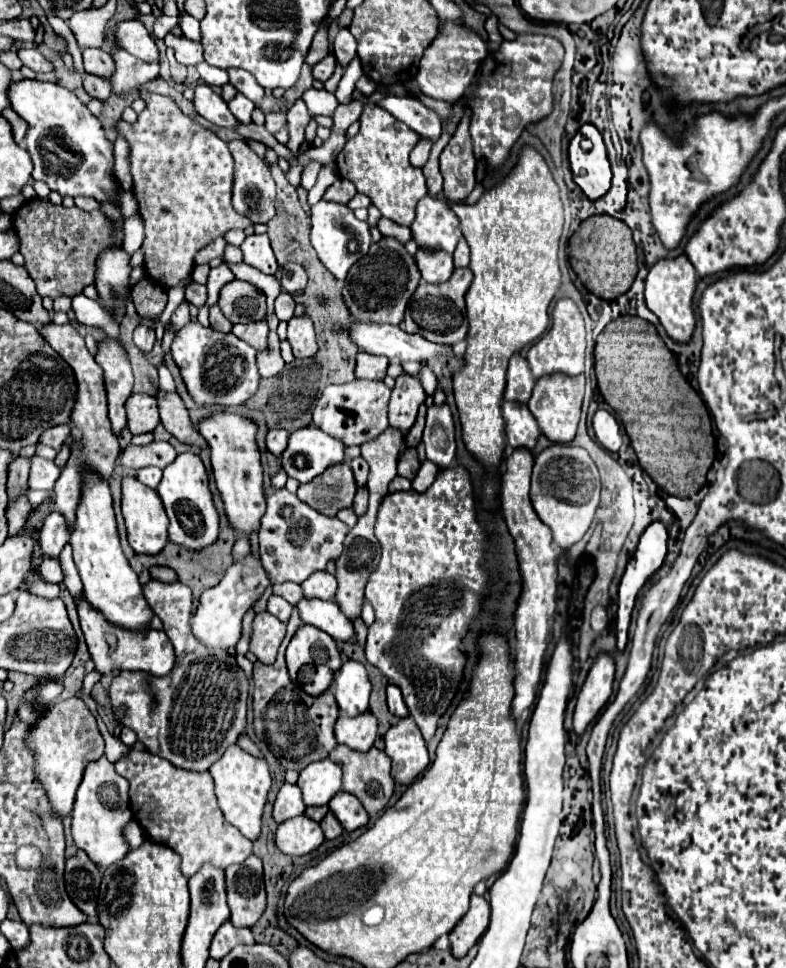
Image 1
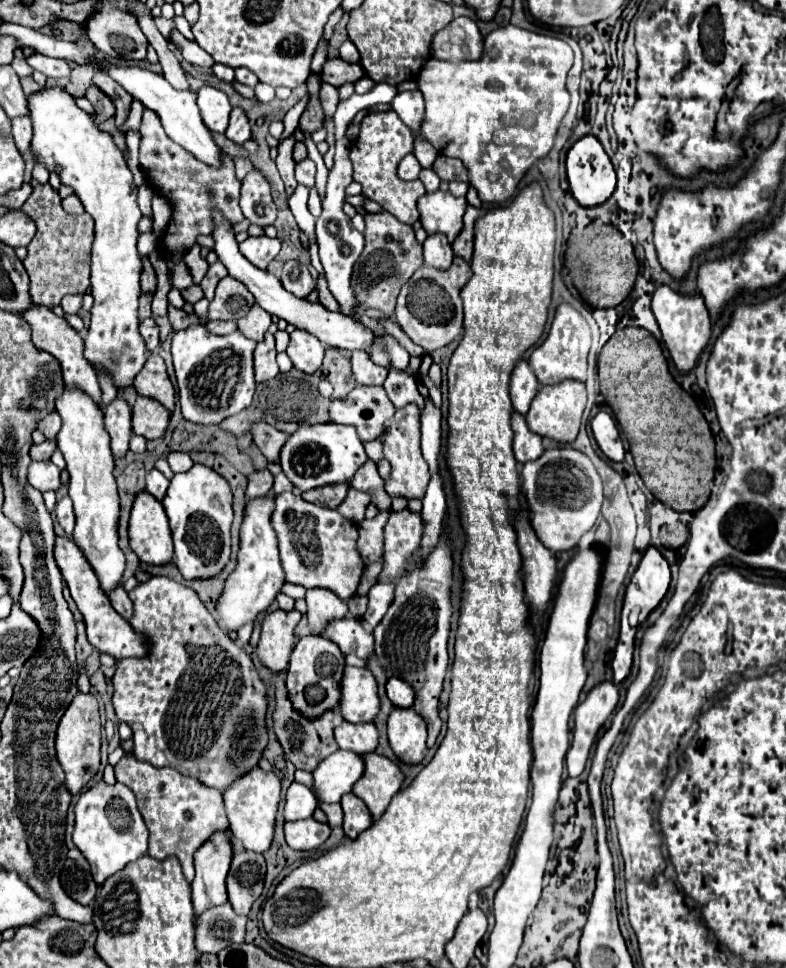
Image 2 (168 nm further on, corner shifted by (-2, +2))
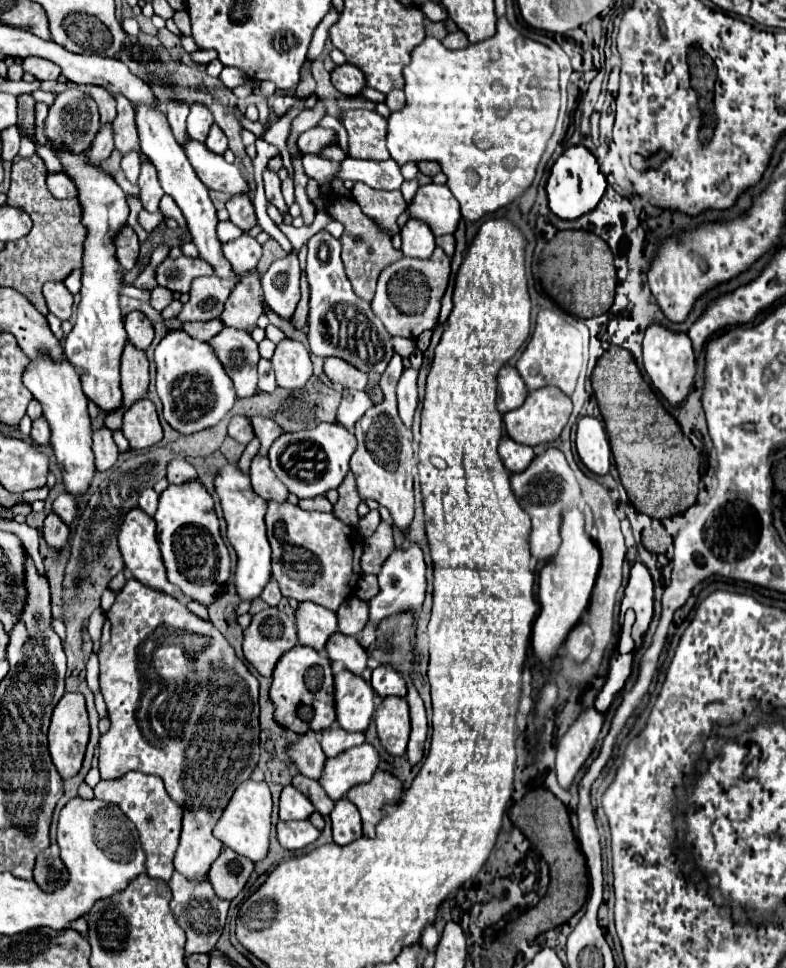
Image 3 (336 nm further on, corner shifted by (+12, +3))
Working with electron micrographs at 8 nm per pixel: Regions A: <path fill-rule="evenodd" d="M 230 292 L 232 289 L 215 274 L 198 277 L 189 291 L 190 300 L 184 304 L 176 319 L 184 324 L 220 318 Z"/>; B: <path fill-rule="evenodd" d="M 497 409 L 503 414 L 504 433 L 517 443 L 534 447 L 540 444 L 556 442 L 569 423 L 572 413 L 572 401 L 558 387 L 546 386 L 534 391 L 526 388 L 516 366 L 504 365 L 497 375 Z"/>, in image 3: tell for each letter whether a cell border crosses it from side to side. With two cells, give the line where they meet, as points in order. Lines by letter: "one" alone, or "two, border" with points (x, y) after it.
A: one
B: two, border (529, 391), (518, 406), (503, 414)

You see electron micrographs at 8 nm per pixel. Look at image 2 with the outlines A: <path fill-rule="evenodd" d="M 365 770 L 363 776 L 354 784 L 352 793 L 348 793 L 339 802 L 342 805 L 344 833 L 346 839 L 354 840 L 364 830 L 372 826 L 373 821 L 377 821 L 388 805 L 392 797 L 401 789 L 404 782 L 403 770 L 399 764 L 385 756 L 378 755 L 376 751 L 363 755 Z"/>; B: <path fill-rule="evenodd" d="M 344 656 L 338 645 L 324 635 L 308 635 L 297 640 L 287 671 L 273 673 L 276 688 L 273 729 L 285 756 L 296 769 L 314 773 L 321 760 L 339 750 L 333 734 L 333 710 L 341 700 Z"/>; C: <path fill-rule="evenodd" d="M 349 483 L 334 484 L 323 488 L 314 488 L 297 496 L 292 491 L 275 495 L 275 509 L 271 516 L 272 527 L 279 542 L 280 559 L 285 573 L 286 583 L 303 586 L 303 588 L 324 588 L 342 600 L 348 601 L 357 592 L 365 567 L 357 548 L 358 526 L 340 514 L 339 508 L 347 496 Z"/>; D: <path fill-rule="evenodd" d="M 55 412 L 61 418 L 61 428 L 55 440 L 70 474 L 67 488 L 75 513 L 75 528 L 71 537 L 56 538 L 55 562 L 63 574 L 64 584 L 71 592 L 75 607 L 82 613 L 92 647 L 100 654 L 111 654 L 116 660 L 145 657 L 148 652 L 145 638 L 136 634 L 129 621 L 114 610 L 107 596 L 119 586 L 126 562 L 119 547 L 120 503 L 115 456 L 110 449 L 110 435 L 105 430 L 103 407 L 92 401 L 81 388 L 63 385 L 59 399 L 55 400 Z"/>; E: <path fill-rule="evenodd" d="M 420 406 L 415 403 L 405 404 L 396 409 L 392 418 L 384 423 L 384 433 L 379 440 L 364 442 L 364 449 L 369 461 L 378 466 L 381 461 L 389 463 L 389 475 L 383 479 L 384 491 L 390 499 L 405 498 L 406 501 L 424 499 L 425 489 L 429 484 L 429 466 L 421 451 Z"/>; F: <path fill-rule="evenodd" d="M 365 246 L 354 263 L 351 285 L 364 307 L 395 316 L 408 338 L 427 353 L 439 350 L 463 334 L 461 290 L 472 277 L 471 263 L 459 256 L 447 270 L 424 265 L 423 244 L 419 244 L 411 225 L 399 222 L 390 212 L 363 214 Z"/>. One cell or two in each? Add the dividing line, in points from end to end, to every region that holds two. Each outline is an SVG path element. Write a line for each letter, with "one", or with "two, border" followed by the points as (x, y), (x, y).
A: two, border (352, 793), (363, 801), (373, 820)
B: two, border (286, 672), (286, 694), (297, 711), (309, 719), (328, 710), (332, 711)
C: two, border (300, 496), (317, 505), (336, 509)
D: two, border (71, 536), (99, 580), (100, 587), (107, 594)
E: one
F: two, border (423, 265), (400, 288), (396, 297), (393, 314)

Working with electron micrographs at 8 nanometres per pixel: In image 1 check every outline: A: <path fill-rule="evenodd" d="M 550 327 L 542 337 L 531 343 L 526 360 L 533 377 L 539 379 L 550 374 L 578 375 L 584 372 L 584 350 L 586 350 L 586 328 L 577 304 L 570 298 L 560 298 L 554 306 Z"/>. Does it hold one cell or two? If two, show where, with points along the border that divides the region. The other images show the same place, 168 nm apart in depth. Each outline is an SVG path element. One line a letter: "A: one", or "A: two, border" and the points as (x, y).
A: one

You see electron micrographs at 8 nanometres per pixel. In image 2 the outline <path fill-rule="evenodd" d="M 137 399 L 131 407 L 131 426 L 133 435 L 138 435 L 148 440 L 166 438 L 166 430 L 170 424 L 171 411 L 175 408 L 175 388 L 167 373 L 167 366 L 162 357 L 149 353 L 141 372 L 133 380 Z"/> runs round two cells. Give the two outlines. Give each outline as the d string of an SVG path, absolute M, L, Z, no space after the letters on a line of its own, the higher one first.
M149 353L141 372L133 380L137 395L158 400L160 404L173 411L175 408L175 388L167 373L167 366L162 357Z
M137 395L131 407L131 426L133 435L148 440L166 438L170 424L171 411L168 411L158 400Z

